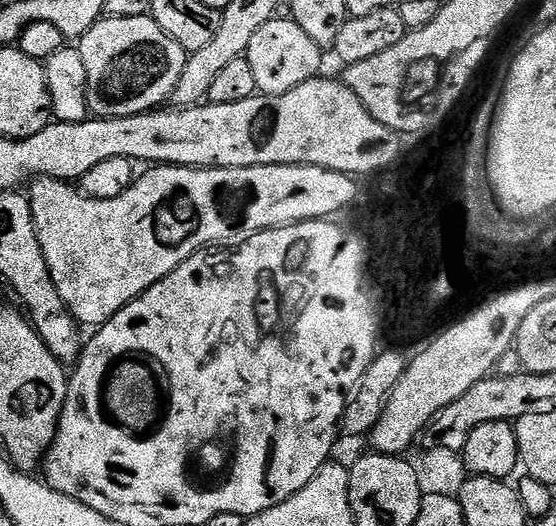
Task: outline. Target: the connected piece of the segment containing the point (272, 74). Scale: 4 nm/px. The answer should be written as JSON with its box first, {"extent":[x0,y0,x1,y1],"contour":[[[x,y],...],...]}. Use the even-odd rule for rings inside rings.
{"extent":[245,18,324,96],"contour":[[[275,18],[264,22],[264,26],[256,30],[245,55],[248,66],[252,66],[256,77],[258,92],[263,96],[288,94],[288,90],[300,86],[300,82],[308,82],[323,71],[324,49],[316,42],[312,42],[312,38],[308,38],[304,30],[300,30],[300,26],[293,18],[282,19]]]}

